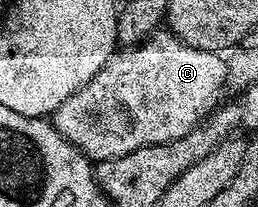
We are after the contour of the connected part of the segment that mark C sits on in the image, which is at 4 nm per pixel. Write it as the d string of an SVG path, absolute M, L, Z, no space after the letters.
M156 30L135 47L120 47L116 50L105 62L105 66L101 66L101 70L97 70L97 74L93 74L93 78L89 78L89 82L85 86L81 86L72 96L65 98L65 102L61 102L61 106L53 113L53 123L58 132L72 146L79 149L88 160L98 162L109 158L121 158L121 154L129 154L133 150L141 150L145 146L153 146L154 144L168 144L189 134L189 130L196 128L200 121L220 103L219 95L225 92L226 88L227 60L220 53L197 50L193 46L182 44L169 30Z

